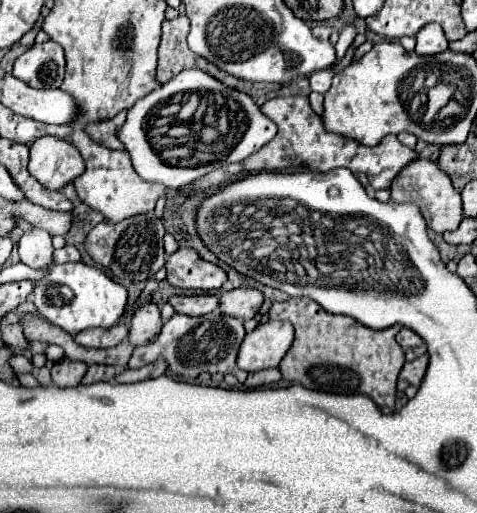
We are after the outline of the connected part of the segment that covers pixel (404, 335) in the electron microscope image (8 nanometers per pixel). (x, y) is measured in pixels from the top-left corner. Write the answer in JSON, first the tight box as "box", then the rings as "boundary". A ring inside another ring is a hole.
{"box":[397,327,423,349],"boundary":[[[403,327],[403,329],[397,333],[397,343],[399,343],[403,349],[409,349],[409,347],[423,345],[423,339],[421,339],[419,335],[415,335],[411,329]]]}

